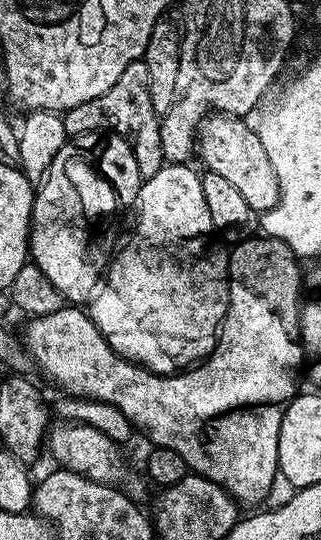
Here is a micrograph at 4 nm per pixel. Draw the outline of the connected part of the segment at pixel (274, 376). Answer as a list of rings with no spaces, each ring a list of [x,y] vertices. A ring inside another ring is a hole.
[[[259,234],[252,239],[243,240],[239,244],[234,245],[234,247],[230,249],[227,258],[227,274],[229,277],[229,283],[227,285],[227,313],[217,333],[215,349],[213,349],[210,356],[206,357],[202,362],[196,363],[186,370],[176,371],[174,374],[151,372],[149,369],[140,368],[132,364],[130,360],[126,360],[123,356],[117,355],[116,352],[107,345],[107,340],[103,337],[103,331],[91,321],[90,315],[79,306],[64,306],[44,316],[30,317],[30,319],[27,320],[27,333],[22,333],[21,339],[23,344],[27,347],[27,352],[35,361],[36,369],[38,369],[40,373],[43,371],[61,391],[68,392],[71,396],[80,396],[83,402],[99,401],[101,403],[112,404],[113,407],[116,407],[117,410],[124,415],[124,418],[129,422],[132,429],[134,427],[143,428],[144,434],[152,440],[150,443],[154,445],[154,447],[177,450],[177,454],[181,454],[181,458],[185,458],[188,469],[190,469],[194,475],[204,476],[217,486],[221,486],[230,494],[231,499],[238,502],[240,505],[262,505],[266,496],[269,494],[270,486],[273,484],[275,475],[280,473],[278,460],[278,432],[281,430],[284,407],[297,395],[295,379],[299,376],[299,367],[302,366],[303,360],[305,361],[302,343],[297,339],[301,297],[305,292],[305,276],[304,273],[303,276],[299,273],[298,266],[300,267],[297,263],[297,257],[293,254],[293,250],[289,250],[289,246],[285,246],[285,242],[281,242],[272,236]]]

